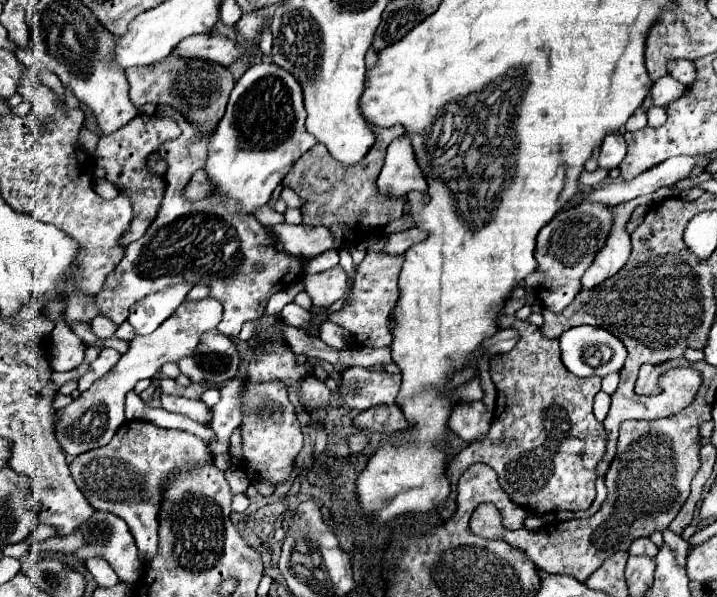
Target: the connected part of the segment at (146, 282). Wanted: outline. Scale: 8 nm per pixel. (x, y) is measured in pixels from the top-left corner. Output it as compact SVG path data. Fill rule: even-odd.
M160 105L158 113L174 117L182 129L178 139L164 143L158 151L168 163L166 195L158 217L148 227L144 237L126 247L124 259L108 277L104 291L96 295L96 303L102 309L102 315L120 325L128 317L130 305L146 295L180 283L206 285L210 287L210 297L218 299L224 309L223 318L216 329L226 337L236 337L246 321L262 317L268 299L276 291L286 289L304 275L304 259L286 255L280 243L266 233L254 215L240 211L236 201L220 201L212 197L190 201L184 195L184 189L190 177L204 167L208 143L214 131L202 135L196 125L192 125L170 105Z

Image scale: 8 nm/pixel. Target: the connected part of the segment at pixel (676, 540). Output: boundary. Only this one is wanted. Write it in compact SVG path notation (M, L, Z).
M666 529L662 533L664 533L664 543L668 543L674 549L676 559L678 559L678 565L684 565L686 563L686 555L688 555L688 543L680 535L672 533L670 529Z

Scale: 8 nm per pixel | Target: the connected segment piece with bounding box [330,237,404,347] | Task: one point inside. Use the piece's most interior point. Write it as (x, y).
(367, 316)

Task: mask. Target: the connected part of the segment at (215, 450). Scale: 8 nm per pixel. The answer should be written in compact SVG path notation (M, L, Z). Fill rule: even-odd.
M238 371L236 379L224 383L224 387L220 387L220 401L212 407L212 431L214 431L214 439L208 441L208 447L212 451L212 455L224 455L228 453L230 447L230 435L232 431L240 425L242 419L242 409L240 409L240 387L246 379L244 371Z

